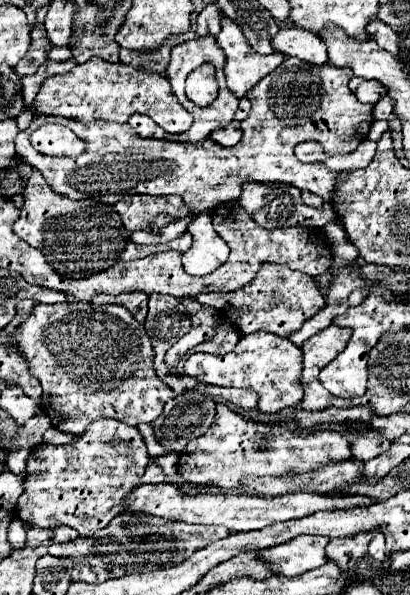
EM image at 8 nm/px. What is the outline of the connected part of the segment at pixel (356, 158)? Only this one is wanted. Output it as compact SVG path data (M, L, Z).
M365 140L353 154L327 158L327 160L325 160L325 166L327 166L329 170L335 170L335 172L355 170L355 168L365 168L365 166L373 160L375 150L377 150L377 142L373 142L373 140Z

